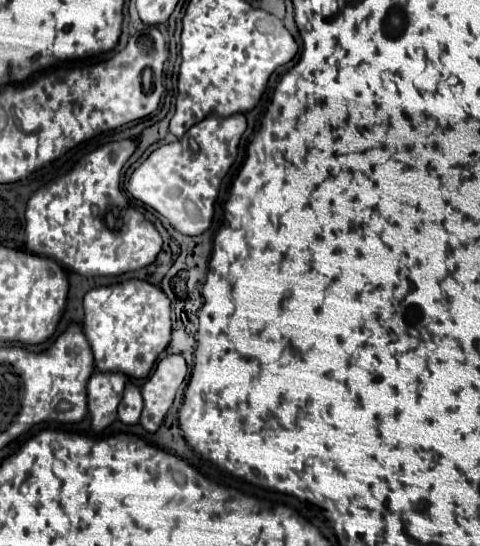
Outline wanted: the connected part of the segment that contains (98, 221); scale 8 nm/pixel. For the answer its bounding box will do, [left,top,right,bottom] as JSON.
[27,139,161,277]

